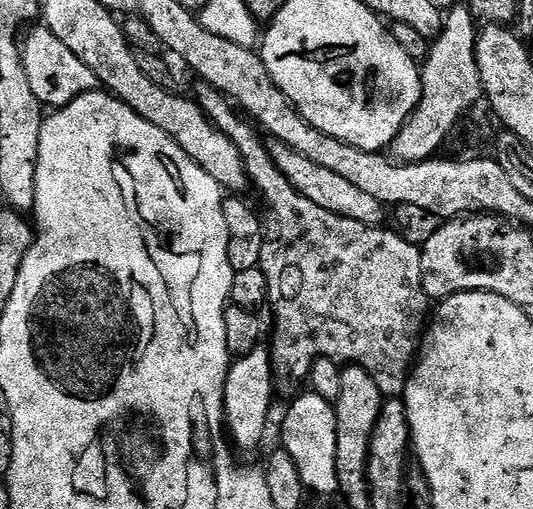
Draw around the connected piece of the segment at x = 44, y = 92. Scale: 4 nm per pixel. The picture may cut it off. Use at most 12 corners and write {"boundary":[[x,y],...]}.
{"boundary":[[45,25],[26,32],[23,68],[44,108],[100,90],[93,69]]}

